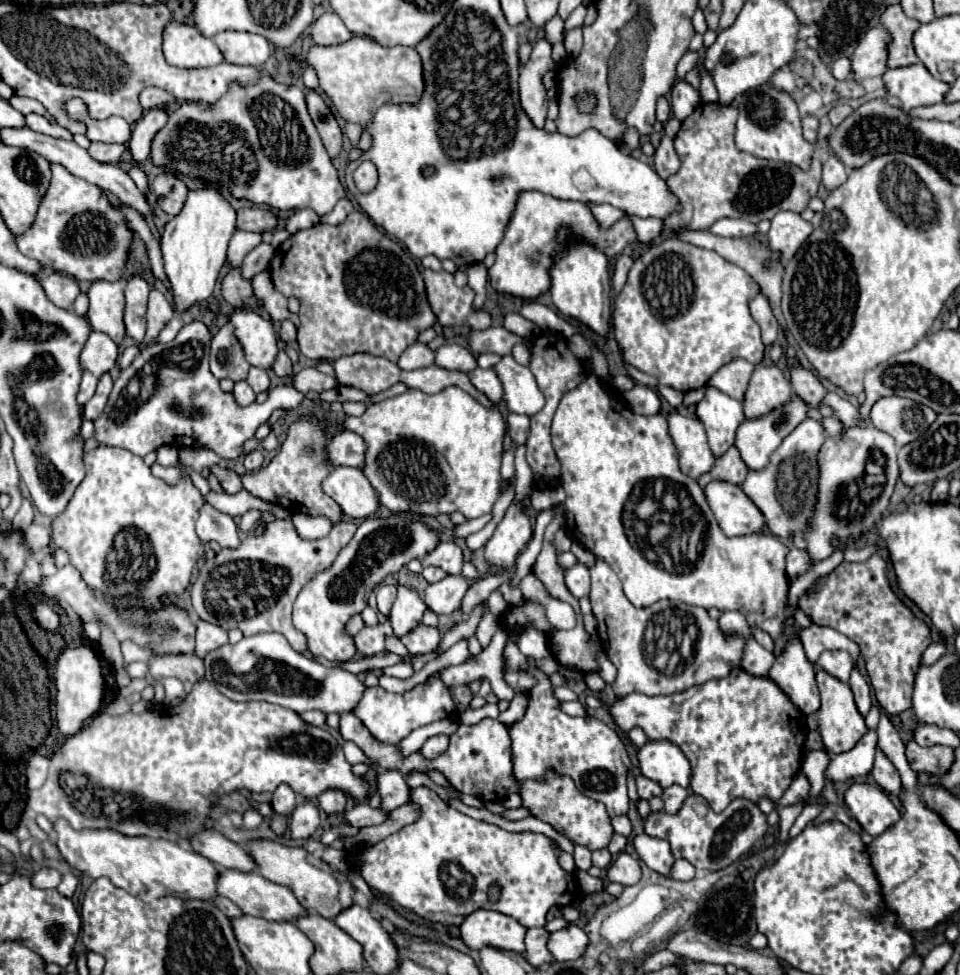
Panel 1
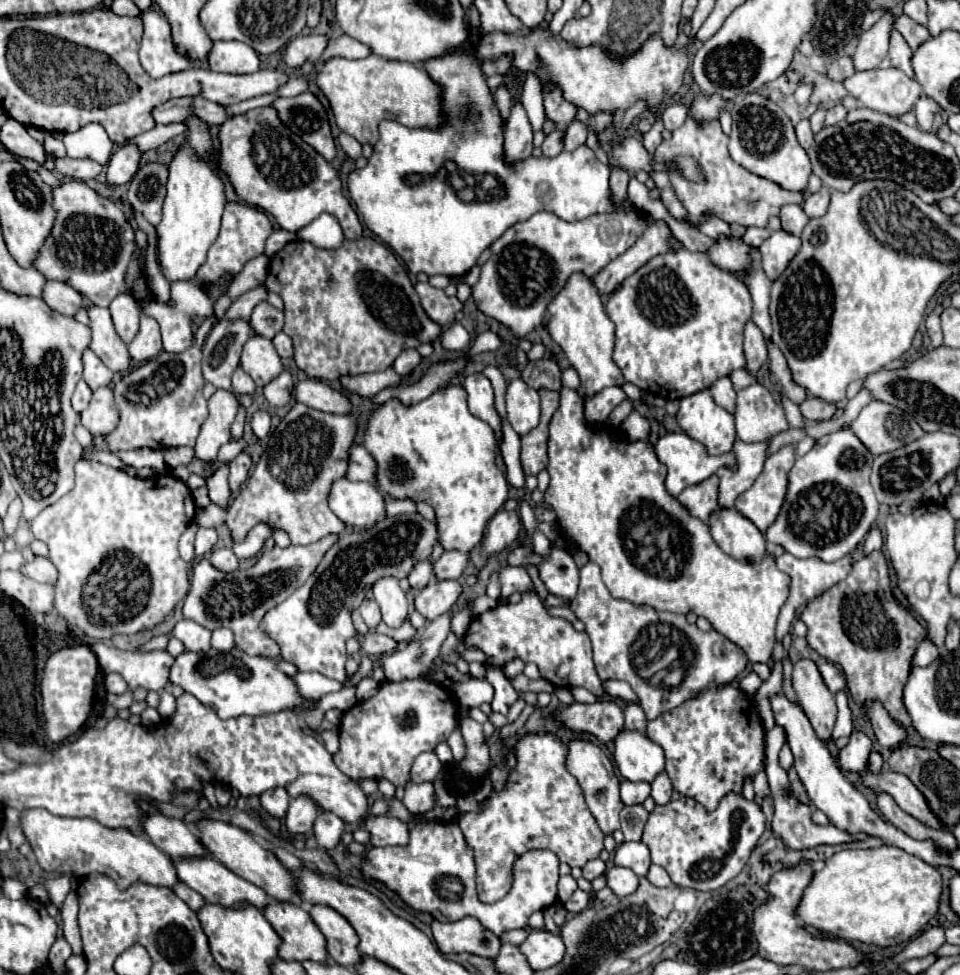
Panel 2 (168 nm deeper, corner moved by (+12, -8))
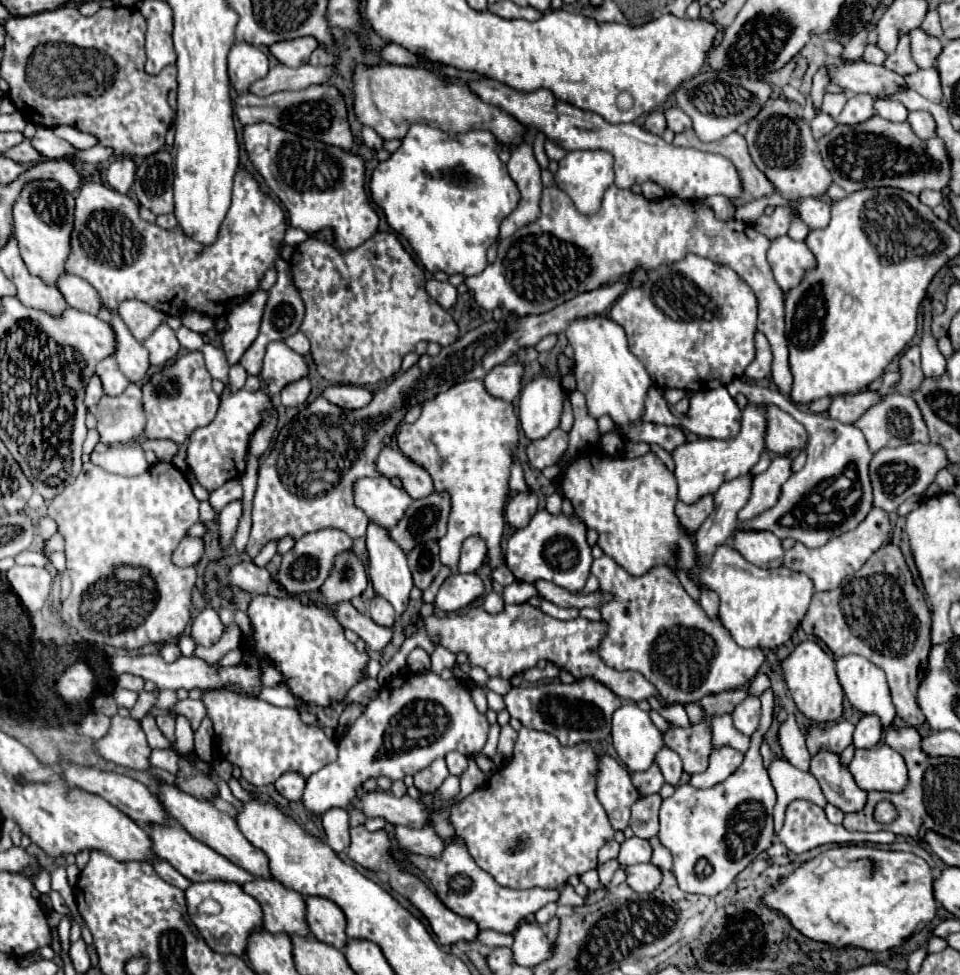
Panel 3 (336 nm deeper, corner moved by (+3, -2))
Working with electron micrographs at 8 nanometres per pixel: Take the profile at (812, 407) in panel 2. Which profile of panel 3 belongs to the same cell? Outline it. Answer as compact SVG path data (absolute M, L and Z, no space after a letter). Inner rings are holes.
M861 391L855 395L833 397L827 413L829 417L839 419L841 423L855 423L857 417L861 417L861 413L865 413L865 409L873 405L873 401L879 401L879 399L881 397L875 391Z

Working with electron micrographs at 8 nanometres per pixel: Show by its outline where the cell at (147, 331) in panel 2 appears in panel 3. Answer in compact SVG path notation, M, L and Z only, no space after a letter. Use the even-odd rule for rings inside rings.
M161 323L145 341L145 349L149 351L149 359L153 365L165 365L169 359L173 359L179 351L179 341L173 333L173 329L167 323Z

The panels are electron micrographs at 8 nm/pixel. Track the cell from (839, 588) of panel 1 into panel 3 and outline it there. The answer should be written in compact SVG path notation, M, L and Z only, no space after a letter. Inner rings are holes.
M893 543L883 545L857 573L843 579L837 589L815 593L807 615L801 621L801 629L825 641L835 657L855 653L881 667L887 675L897 717L905 723L915 723L915 727L925 723L915 693L927 671L931 613L913 583L899 547Z

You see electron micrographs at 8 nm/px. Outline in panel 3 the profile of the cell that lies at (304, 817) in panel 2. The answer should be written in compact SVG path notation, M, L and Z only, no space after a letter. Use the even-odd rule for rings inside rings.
M431 671L395 677L339 739L339 757L307 779L303 805L317 815L333 807L349 807L355 787L369 777L385 775L397 781L419 773L449 751L477 755L485 747L487 731L487 717L477 713L469 689L459 679L445 681Z

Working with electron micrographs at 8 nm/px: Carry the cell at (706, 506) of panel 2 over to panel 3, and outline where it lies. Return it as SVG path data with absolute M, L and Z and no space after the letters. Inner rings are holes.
M709 493L709 495L701 497L699 501L695 501L693 505L687 505L687 503L683 503L683 501L677 501L675 513L677 513L681 525L683 525L687 531L697 531L697 529L703 525L703 521L711 515L713 505L715 505L715 501L713 501L713 495Z

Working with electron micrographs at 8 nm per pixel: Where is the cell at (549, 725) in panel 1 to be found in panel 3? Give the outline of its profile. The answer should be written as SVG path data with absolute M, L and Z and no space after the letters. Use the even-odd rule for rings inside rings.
M599 755L597 769L597 799L609 815L613 829L623 831L629 823L631 805L639 799L631 783L631 775L611 755Z

